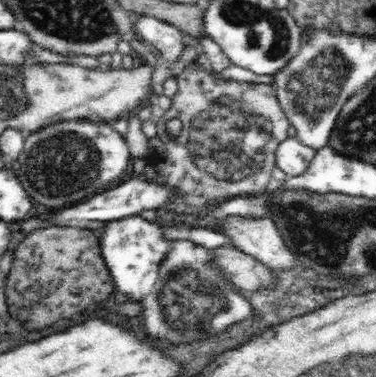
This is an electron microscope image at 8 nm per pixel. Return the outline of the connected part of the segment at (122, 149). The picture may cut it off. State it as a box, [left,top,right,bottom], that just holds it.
[17,118,131,209]

